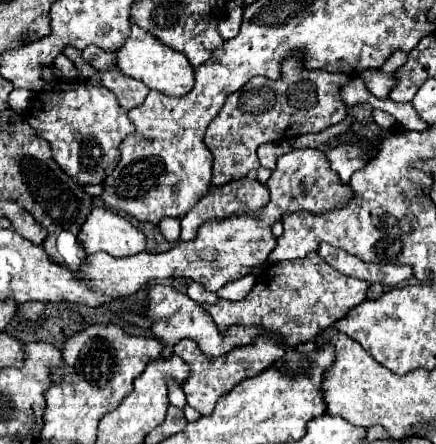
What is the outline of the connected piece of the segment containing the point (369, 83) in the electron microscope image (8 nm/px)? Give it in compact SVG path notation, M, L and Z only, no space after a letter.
M366 70L362 72L362 78L366 82L366 88L378 98L386 98L388 90L394 86L394 76L382 74L380 70Z

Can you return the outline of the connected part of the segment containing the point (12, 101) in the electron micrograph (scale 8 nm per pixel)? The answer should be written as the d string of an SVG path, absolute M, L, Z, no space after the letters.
M14 88L14 90L10 92L10 96L8 96L8 104L10 104L12 110L16 110L16 112L24 112L24 110L28 110L32 98L34 98L32 92L22 90L22 88Z

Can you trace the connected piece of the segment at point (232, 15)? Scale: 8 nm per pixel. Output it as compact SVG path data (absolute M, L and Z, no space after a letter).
M236 8L232 12L228 12L228 16L224 20L220 20L218 28L220 28L220 36L224 40L230 40L234 36L238 36L240 32L240 22L242 22L242 8Z

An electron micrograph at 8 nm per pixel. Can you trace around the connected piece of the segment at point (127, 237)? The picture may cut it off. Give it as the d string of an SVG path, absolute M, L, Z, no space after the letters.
M96 206L90 212L78 232L78 242L84 246L86 254L106 252L116 258L126 258L146 252L144 232L104 206Z

